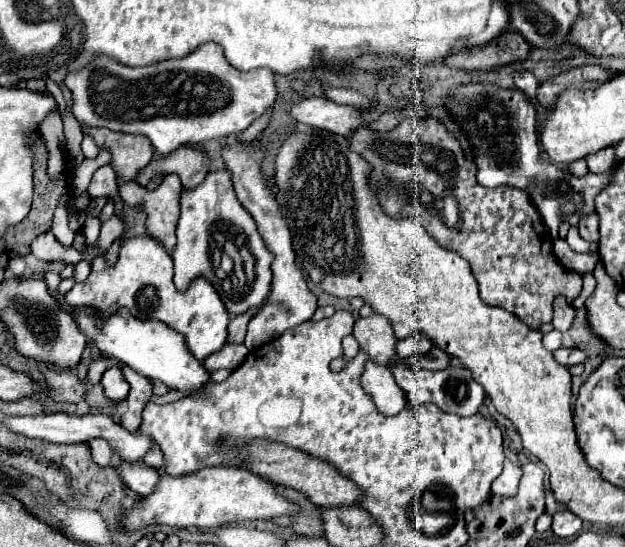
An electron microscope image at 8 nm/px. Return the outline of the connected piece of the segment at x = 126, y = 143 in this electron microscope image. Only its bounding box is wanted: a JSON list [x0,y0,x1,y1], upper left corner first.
[87,128,153,186]

